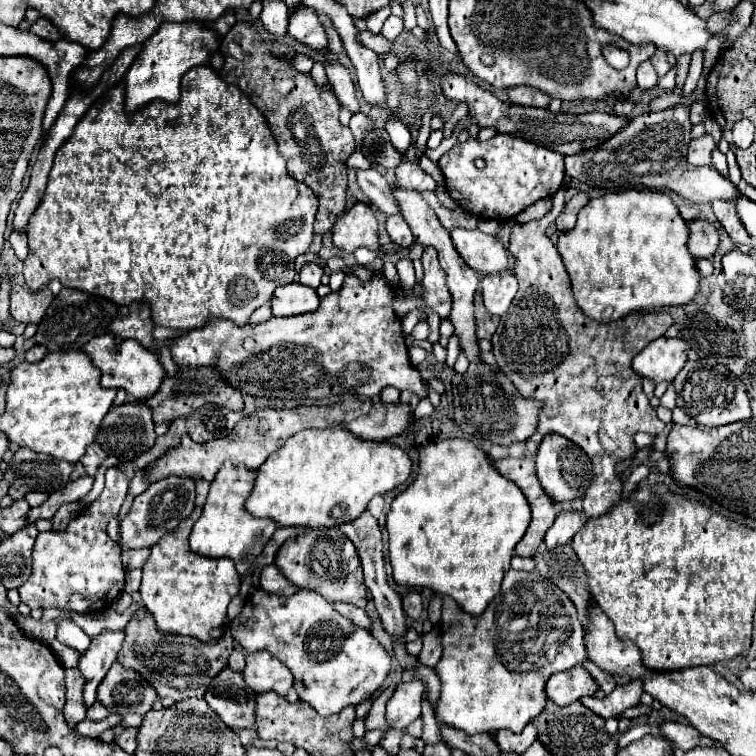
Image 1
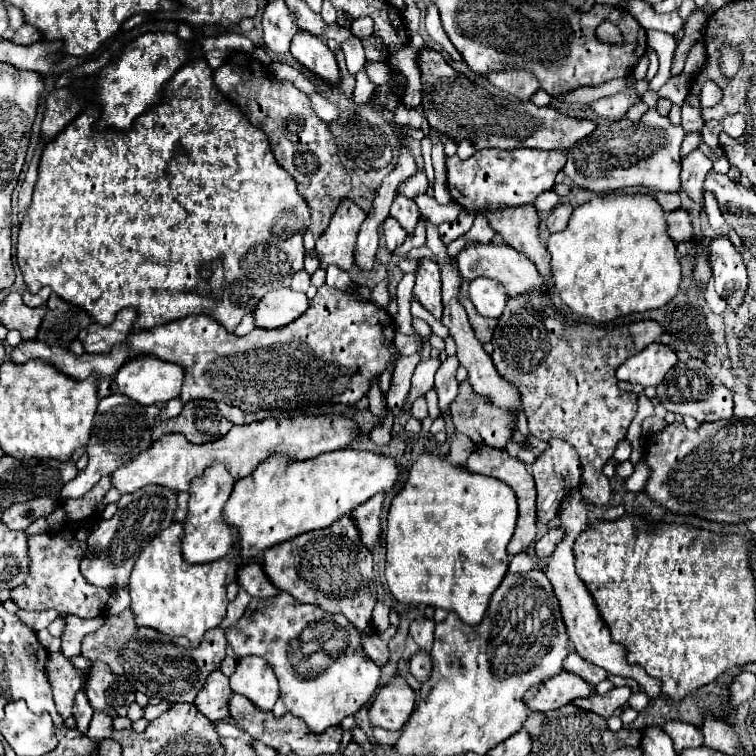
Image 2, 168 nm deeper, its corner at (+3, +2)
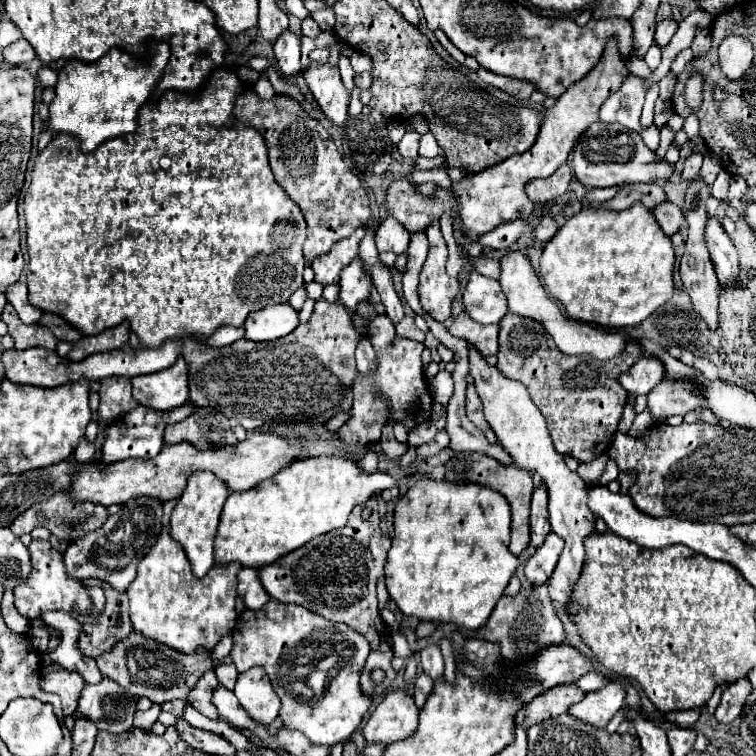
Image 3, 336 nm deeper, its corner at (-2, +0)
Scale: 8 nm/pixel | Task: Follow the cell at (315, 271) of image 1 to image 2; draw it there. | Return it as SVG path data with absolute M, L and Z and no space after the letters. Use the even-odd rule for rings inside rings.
M299 271L299 273L295 273L293 275L293 281L291 281L291 289L293 291L301 291L301 293L305 293L307 289L309 289L309 279L311 279L311 275L307 275L307 271Z

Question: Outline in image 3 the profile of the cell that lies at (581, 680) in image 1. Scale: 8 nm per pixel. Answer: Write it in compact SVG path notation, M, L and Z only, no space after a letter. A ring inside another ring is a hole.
M556 685L554 689L542 693L542 697L536 697L534 701L526 703L516 713L516 725L528 729L544 719L558 717L570 709L570 705L582 701L586 693L576 685Z

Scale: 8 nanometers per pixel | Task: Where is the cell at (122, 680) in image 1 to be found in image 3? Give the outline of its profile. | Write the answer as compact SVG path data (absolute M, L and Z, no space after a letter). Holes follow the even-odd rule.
M104 677L100 683L86 683L78 701L78 715L94 721L102 731L122 733L132 727L136 701L118 683Z

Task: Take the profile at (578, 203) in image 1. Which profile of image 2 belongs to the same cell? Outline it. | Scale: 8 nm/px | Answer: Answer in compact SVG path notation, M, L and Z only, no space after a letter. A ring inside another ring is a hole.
M561 203L561 205L557 205L557 207L547 215L547 219L545 219L547 229L549 229L551 233L559 233L559 231L563 231L563 229L567 227L567 221L569 221L571 211L573 211L573 207L571 207L569 203Z

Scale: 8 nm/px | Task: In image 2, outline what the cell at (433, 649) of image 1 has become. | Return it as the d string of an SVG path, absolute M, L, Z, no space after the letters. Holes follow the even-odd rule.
M419 651L417 655L411 657L409 661L409 669L413 673L413 677L423 683L429 679L429 673L431 673L431 655L425 653L425 651Z

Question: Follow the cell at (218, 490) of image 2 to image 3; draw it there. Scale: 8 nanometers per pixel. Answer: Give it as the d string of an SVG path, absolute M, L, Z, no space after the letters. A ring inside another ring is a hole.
M192 473L192 477L188 477L188 485L172 513L172 521L170 521L170 533L172 539L178 541L192 565L192 573L196 577L202 577L210 571L210 567L214 567L214 537L216 537L216 529L218 529L218 521L220 521L220 513L224 507L224 501L228 499L230 489L226 489L226 483L220 481L218 477L214 477L214 473Z

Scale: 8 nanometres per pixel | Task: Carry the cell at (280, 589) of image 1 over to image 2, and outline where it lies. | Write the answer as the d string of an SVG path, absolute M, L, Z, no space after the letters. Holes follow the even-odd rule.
M257 561L241 565L237 571L237 579L239 579L239 585L255 599L267 599L279 593L277 587L273 587L273 583L267 579L263 567Z

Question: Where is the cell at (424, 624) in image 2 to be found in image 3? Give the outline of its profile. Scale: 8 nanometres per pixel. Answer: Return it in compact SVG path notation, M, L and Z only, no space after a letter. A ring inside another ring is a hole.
M430 643L426 645L426 649L420 651L420 663L422 663L422 671L428 673L432 679L438 679L444 673L444 659L436 643Z

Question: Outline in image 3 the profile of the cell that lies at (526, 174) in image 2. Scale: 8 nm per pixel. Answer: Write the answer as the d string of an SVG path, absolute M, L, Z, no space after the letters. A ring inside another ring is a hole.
M564 163L550 177L528 181L526 183L526 193L536 205L546 205L548 201L558 199L560 195L564 195L570 179L572 179L572 169L570 169L568 163Z

